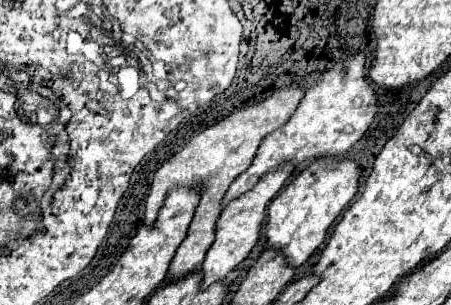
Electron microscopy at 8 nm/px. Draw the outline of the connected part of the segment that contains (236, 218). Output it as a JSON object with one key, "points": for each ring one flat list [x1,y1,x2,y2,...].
{"points":[[277,168,277,172,267,172,253,190,245,192,245,196,239,196,237,200,229,202,225,206,225,210,221,212,219,220,217,220,217,232,215,232,215,242,211,244,203,264,201,264,201,274,203,274,203,280,201,280,201,288,209,288,211,284,215,282,221,282,225,280,225,276,237,266,241,264,247,254,253,250,255,242,259,240,259,230,261,230,261,224,265,220,265,210,269,206,269,202,281,192,281,188,285,186,287,178,291,178,293,172,289,172,289,168]]}

